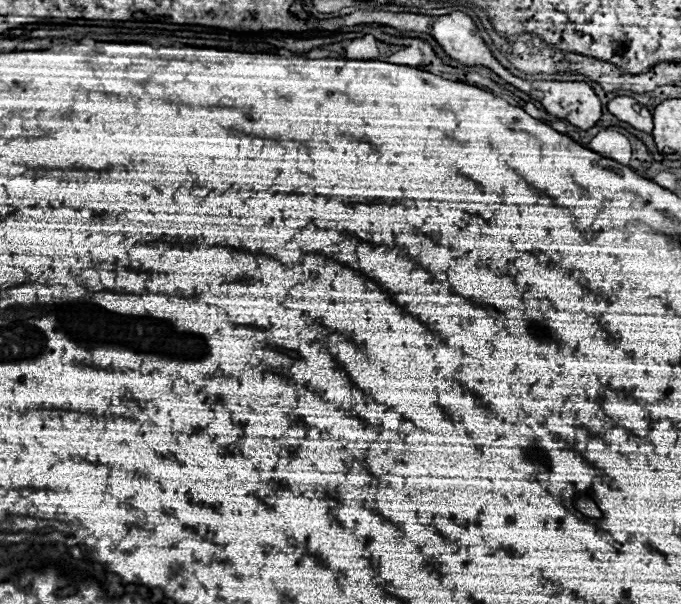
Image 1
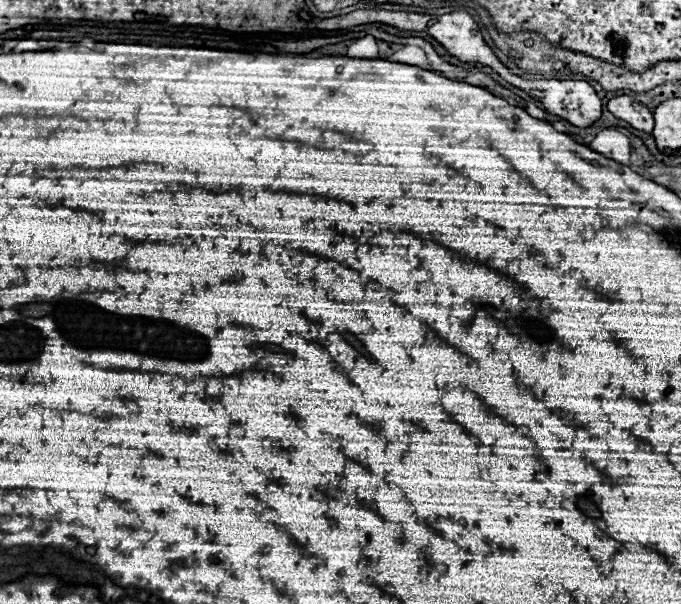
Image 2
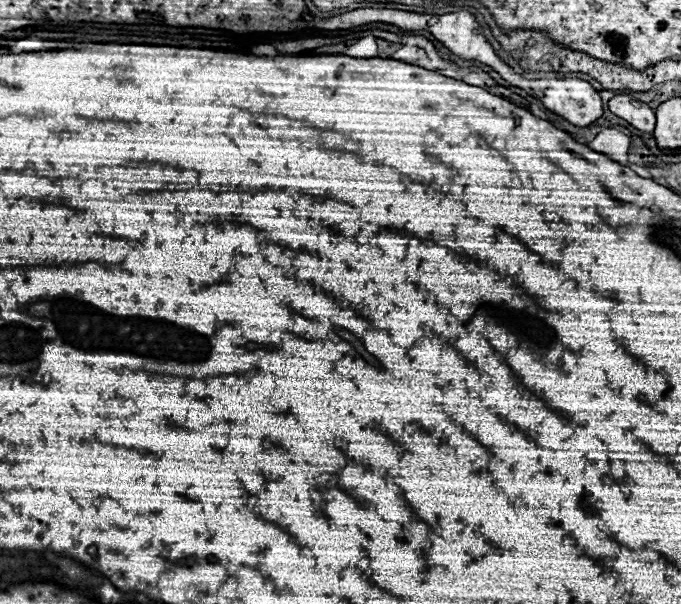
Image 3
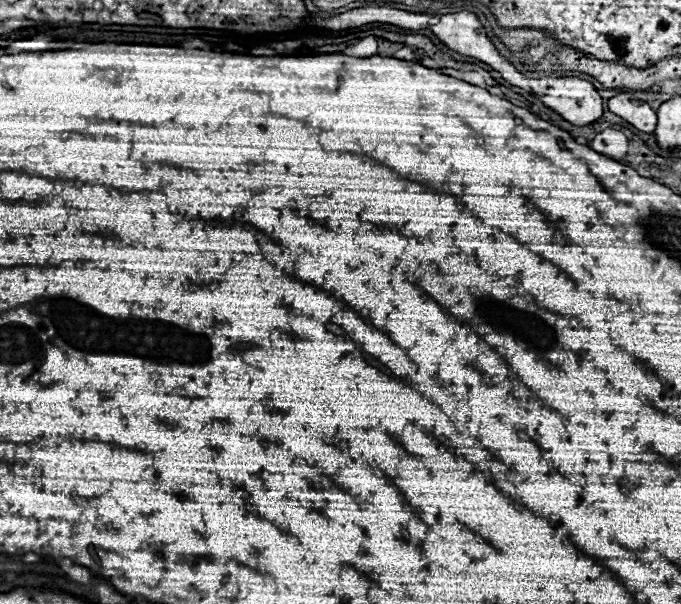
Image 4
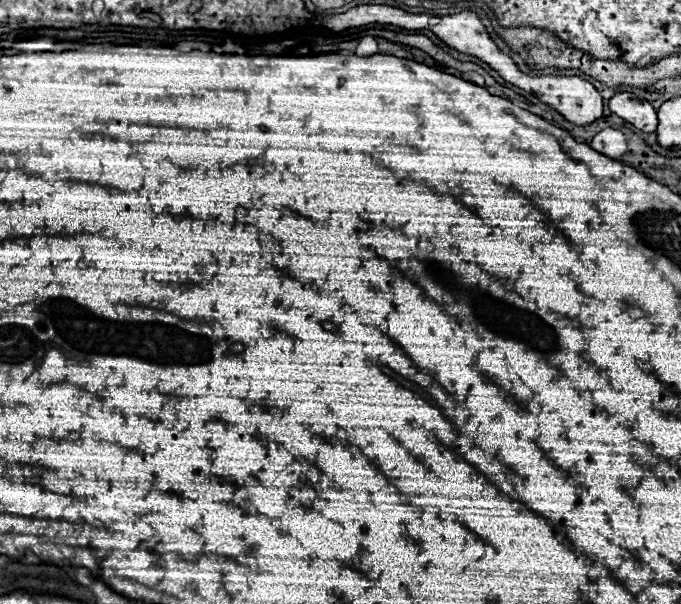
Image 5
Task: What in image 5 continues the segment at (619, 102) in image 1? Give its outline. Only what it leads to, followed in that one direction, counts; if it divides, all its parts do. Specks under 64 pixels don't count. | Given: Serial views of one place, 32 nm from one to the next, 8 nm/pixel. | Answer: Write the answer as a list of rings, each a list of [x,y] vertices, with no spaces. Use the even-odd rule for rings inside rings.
[[[618,92],[610,98],[608,102],[610,110],[620,116],[622,120],[630,122],[632,126],[636,126],[638,130],[646,130],[646,132],[654,132],[658,126],[658,118],[656,118],[656,110],[652,108],[650,102],[646,100],[638,100],[634,94],[630,92]]]

